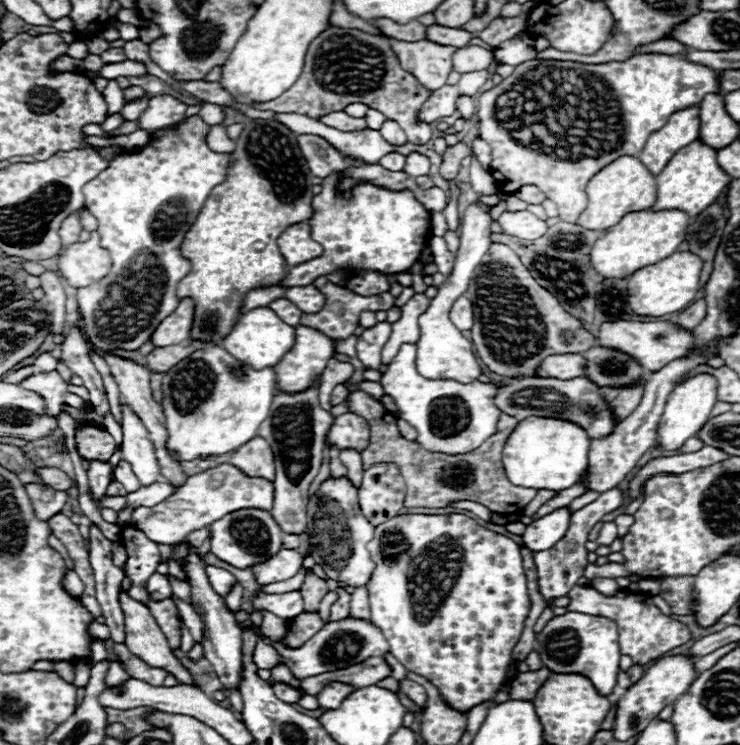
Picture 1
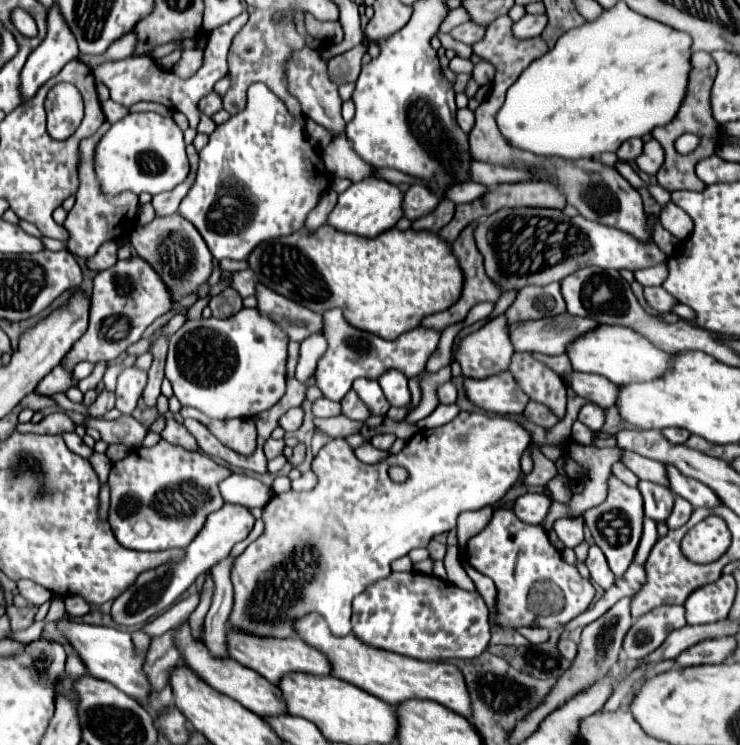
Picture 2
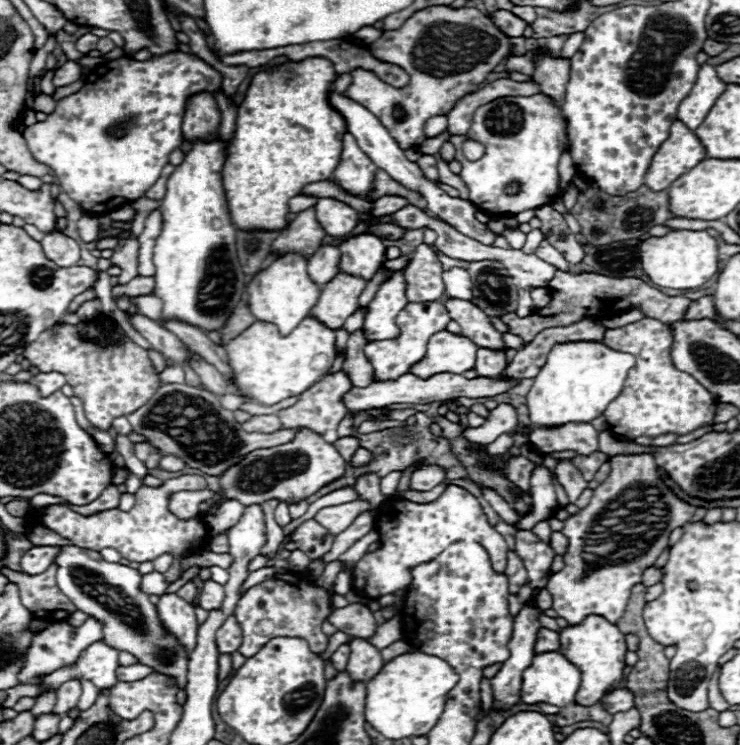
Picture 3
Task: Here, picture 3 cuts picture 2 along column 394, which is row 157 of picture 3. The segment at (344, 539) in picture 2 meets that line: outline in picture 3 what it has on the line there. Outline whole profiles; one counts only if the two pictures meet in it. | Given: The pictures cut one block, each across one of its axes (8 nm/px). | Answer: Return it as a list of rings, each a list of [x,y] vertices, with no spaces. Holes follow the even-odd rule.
[[[542,94],[504,96],[480,106],[472,116],[470,138],[482,142],[486,154],[480,160],[470,162],[462,154],[464,136],[452,138],[456,160],[462,164],[460,178],[470,192],[470,202],[492,218],[550,204],[558,192],[558,160],[562,150],[568,148],[564,128],[566,124],[560,108]],[[512,182],[520,182],[522,188],[518,194],[506,192],[506,186]]]

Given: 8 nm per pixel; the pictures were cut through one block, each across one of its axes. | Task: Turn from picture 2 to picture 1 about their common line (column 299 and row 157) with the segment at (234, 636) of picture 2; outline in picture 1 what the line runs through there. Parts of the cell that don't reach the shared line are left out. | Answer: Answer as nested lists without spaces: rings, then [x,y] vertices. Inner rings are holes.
[[[698,106],[692,110],[680,110],[668,118],[668,124],[652,132],[644,150],[640,152],[640,162],[648,168],[650,174],[660,174],[670,158],[690,142],[698,138]]]

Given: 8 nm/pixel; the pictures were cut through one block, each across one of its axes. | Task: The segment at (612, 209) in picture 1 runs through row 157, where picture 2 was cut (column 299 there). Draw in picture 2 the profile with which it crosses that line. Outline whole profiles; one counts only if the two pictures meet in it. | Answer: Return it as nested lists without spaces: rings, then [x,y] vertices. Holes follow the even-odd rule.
[[[306,616],[300,624],[296,624],[296,630],[300,638],[304,638],[304,642],[312,644],[314,648],[320,648],[326,656],[330,656],[332,672],[336,672],[336,678],[352,682],[354,686],[366,690],[368,694],[374,694],[380,700],[392,706],[400,706],[402,702],[414,698],[432,700],[464,718],[472,718],[468,688],[458,666],[448,662],[420,662],[408,656],[390,656],[384,652],[376,652],[376,648],[360,644],[360,640],[356,640],[352,634],[344,638],[332,636],[326,620],[320,620],[320,616]]]

